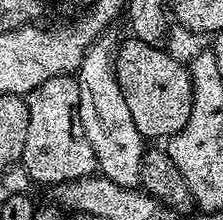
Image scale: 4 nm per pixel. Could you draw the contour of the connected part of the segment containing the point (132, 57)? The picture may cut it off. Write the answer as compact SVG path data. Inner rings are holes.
M128 39L120 44L115 58L115 74L125 95L125 103L133 115L133 124L144 139L163 137L170 139L189 123L189 111L193 103L191 70L175 57L170 57L168 50L154 49L136 39Z

